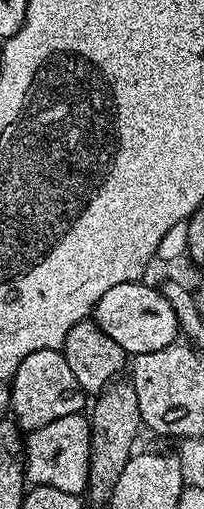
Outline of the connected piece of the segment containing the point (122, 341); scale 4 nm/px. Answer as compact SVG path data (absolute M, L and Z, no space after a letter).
M144 281L115 284L115 288L110 288L97 302L95 321L98 328L107 332L107 336L111 336L111 340L115 340L115 344L119 344L119 348L123 348L129 356L136 356L143 352L159 352L159 348L167 348L179 338L179 323L175 316L175 308L158 287L156 290L153 286L145 285Z

